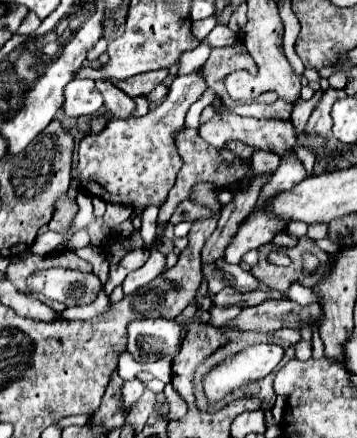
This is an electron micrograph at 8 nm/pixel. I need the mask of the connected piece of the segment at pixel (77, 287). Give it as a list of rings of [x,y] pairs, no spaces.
[[[47,269],[33,273],[27,279],[29,293],[43,293],[49,299],[73,305],[89,305],[101,291],[101,281],[95,273],[81,273],[71,269]]]

